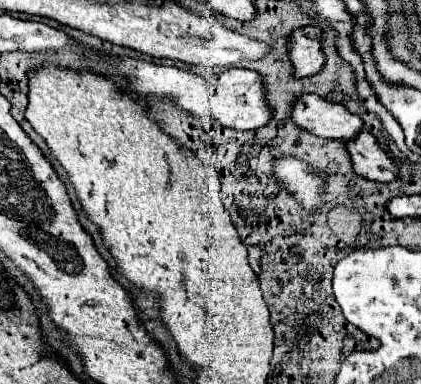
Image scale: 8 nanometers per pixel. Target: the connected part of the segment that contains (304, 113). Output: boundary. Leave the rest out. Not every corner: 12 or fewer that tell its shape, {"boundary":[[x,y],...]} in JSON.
{"boundary":[[300,96],[292,118],[316,136],[348,142],[364,122],[344,104]]}

